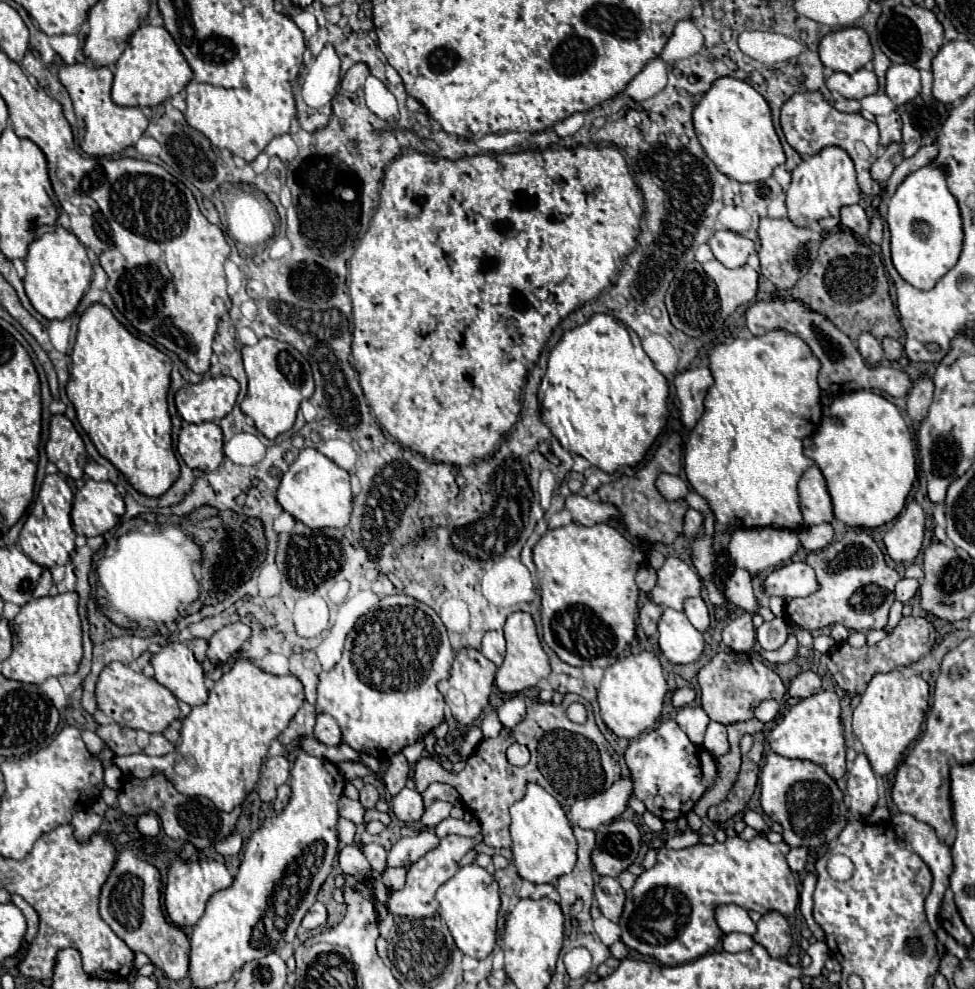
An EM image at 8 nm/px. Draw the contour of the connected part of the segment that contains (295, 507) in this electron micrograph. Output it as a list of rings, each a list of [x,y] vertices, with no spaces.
[[[313,447],[303,449],[281,479],[281,485],[277,489],[277,501],[283,507],[283,511],[291,513],[297,521],[301,521],[311,529],[345,527],[351,515],[349,473],[337,467],[331,459],[327,459],[317,449]]]

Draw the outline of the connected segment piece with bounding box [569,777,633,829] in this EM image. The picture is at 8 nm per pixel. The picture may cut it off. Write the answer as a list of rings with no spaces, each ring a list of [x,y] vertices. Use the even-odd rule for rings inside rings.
[[[621,777],[609,791],[583,801],[575,801],[569,807],[569,821],[571,825],[579,825],[581,829],[597,829],[617,819],[625,811],[625,805],[631,795],[631,779]]]

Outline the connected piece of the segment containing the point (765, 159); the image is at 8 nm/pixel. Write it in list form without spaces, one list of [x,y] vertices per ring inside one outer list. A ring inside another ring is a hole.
[[[719,77],[693,109],[693,125],[699,143],[717,169],[739,183],[765,181],[777,165],[785,163],[781,141],[771,121],[771,109],[763,95],[747,81],[737,77]]]

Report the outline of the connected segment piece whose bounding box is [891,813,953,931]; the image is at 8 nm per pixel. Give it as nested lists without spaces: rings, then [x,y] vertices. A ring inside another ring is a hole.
[[[895,813],[891,817],[891,823],[893,823],[897,839],[903,839],[905,843],[909,843],[913,847],[913,851],[929,865],[929,869],[933,873],[933,887],[925,901],[925,911],[927,911],[931,929],[937,931],[939,929],[939,921],[937,921],[939,905],[941,905],[945,889],[949,887],[949,875],[953,869],[951,851],[949,851],[949,847],[939,843],[933,827],[913,819],[913,815]]]

